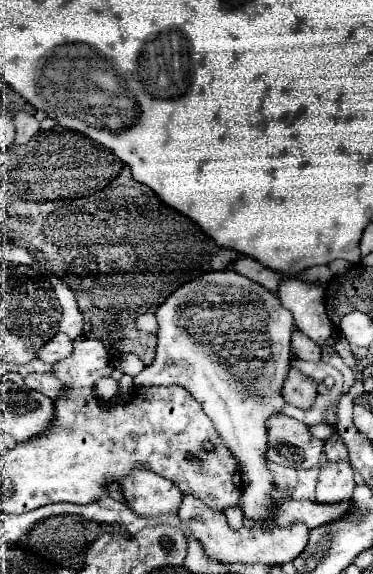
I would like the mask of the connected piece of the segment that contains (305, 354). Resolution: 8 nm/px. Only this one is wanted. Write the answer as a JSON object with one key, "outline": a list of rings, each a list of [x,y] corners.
{"outline":[[[296,331],[296,333],[292,335],[292,349],[294,349],[294,353],[296,353],[298,359],[314,361],[314,363],[320,361],[320,347],[318,347],[314,341],[310,341],[310,339],[308,339],[304,333],[300,333],[300,331]]]}

